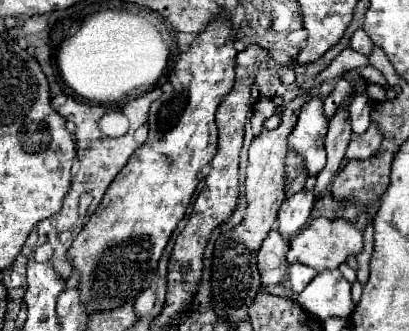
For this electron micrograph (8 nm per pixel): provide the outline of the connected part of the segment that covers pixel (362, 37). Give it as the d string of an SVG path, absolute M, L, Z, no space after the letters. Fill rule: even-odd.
M358 29L354 35L352 35L352 41L350 41L350 47L354 49L354 51L358 51L358 53L362 53L364 57L370 57L370 53L372 53L372 47L374 47L374 43L372 43L372 39L364 33L364 29Z

